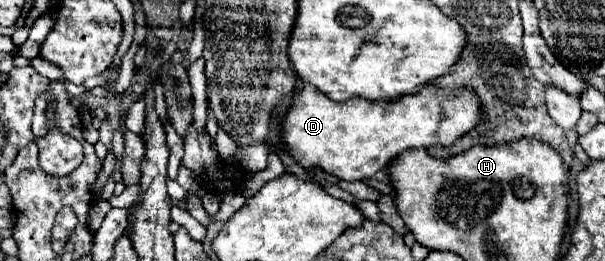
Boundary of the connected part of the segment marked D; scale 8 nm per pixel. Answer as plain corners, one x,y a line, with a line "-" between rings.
305,84
281,122
281,142
303,168
321,168
339,180
367,180
381,172
403,150
453,144
479,122
479,100
469,88
451,92
423,86
417,94
397,100
333,102

